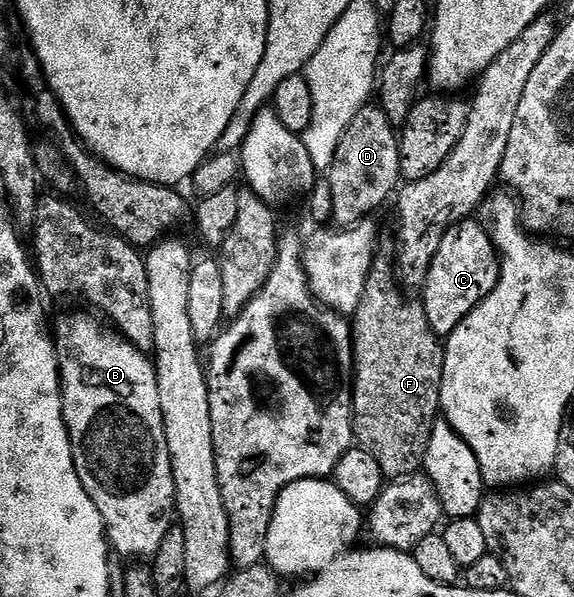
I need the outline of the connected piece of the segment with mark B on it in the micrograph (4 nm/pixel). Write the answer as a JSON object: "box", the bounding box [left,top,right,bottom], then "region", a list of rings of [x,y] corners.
{"box":[54,313,176,559],"region":[[[68,313],[60,322],[54,325],[54,344],[56,355],[60,363],[60,394],[62,395],[62,411],[64,422],[70,435],[72,454],[74,455],[74,467],[78,471],[78,479],[82,479],[82,487],[86,487],[86,495],[98,507],[98,511],[104,520],[104,528],[108,534],[108,543],[113,550],[116,549],[124,557],[136,557],[132,559],[151,559],[156,556],[158,547],[162,547],[162,539],[170,531],[176,517],[176,492],[174,491],[174,475],[170,467],[170,451],[166,443],[166,431],[164,430],[164,416],[162,415],[162,403],[158,399],[158,379],[153,358],[147,352],[132,345],[124,336],[121,336],[115,328],[109,327],[99,316],[88,313]]]}

